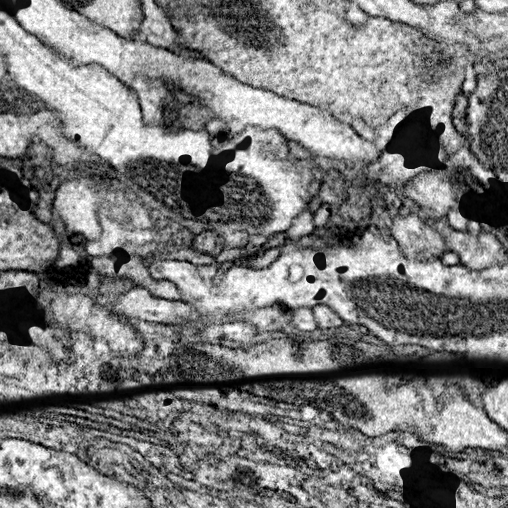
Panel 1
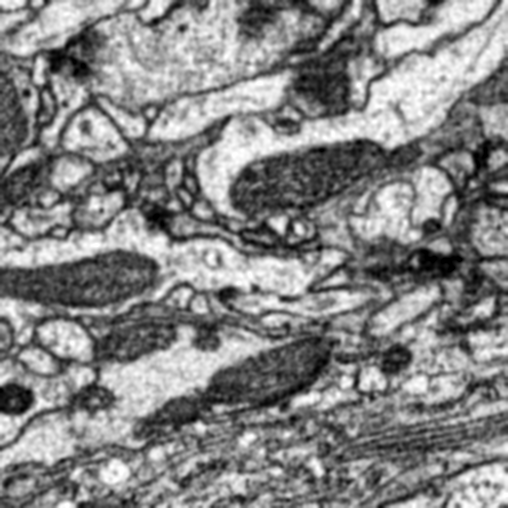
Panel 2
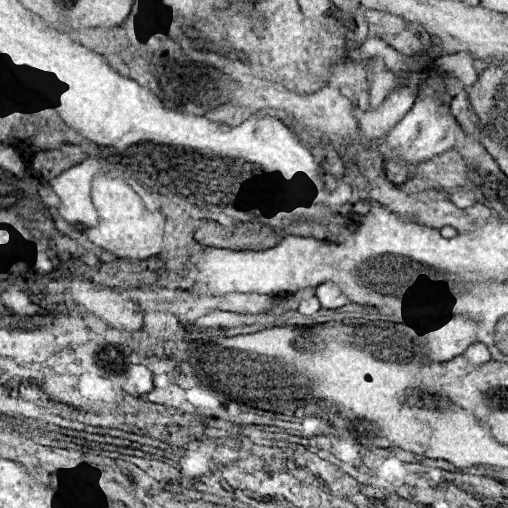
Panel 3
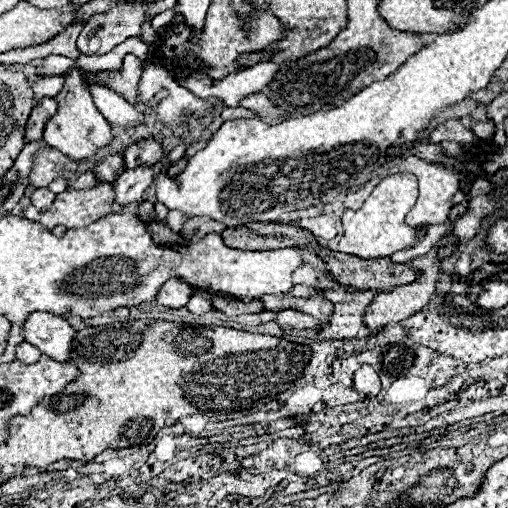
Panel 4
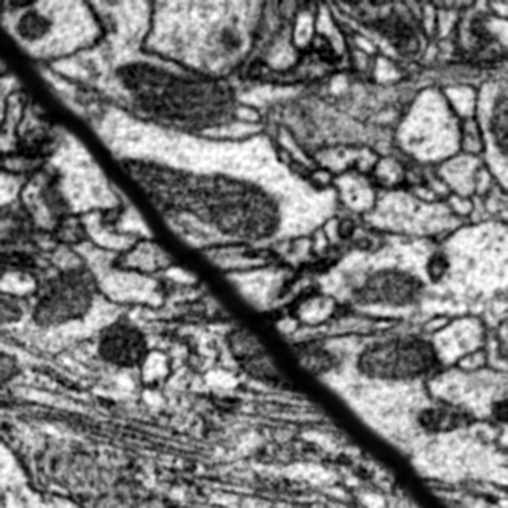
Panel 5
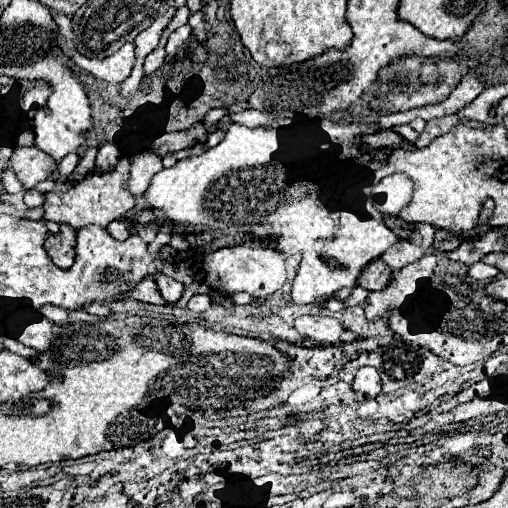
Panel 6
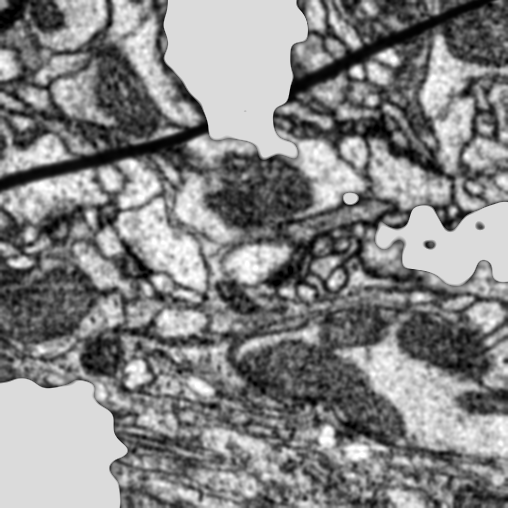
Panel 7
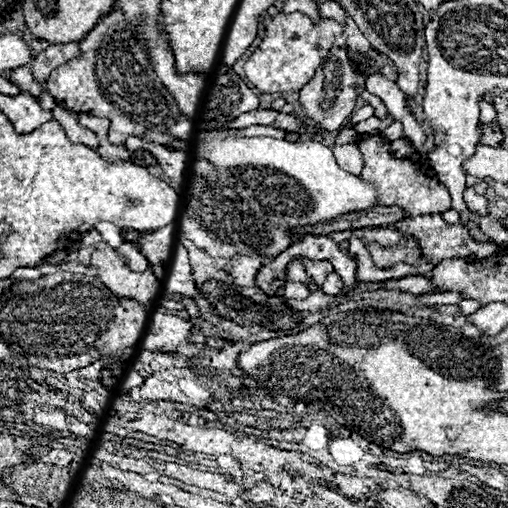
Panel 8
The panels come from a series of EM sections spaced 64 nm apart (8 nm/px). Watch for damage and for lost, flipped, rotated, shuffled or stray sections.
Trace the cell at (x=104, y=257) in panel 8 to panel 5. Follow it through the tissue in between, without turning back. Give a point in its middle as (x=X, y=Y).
(x=125, y=286)

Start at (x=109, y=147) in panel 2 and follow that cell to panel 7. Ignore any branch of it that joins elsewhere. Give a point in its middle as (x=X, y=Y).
(x=477, y=37)

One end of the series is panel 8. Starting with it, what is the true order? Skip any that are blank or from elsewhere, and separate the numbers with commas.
8, 7, 6, 5, 4, 3, 2, 1

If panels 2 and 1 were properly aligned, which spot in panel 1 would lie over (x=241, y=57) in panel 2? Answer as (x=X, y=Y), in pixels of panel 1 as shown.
(x=266, y=66)

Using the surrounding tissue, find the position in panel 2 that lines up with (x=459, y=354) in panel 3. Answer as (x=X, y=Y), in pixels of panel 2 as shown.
(x=48, y=354)

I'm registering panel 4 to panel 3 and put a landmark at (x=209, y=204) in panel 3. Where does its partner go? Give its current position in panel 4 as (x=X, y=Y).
(x=298, y=204)

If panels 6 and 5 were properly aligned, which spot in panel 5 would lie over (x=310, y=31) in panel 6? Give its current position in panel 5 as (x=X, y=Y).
(x=184, y=43)

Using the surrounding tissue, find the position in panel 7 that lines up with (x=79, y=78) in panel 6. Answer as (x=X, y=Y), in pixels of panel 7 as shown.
(x=423, y=66)

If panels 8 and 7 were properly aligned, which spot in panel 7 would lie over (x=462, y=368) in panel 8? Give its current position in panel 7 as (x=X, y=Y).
(x=464, y=364)

